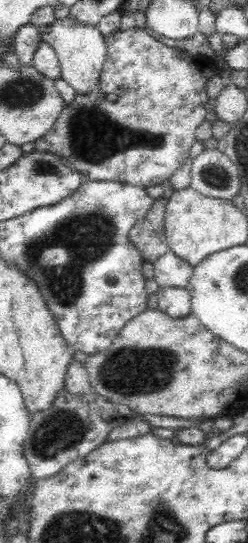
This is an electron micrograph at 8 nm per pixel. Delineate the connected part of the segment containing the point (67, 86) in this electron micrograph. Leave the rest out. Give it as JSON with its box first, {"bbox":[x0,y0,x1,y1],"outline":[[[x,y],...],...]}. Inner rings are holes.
{"bbox":[50,17,108,105],"outline":[[[68,17],[64,21],[54,19],[50,23],[50,35],[54,39],[52,49],[56,51],[60,67],[62,67],[62,79],[54,79],[54,87],[60,93],[62,101],[66,105],[70,105],[76,99],[76,95],[84,95],[84,93],[96,89],[102,67],[108,57],[106,37],[102,37],[102,33],[98,31],[96,25],[84,25],[84,23],[76,21],[74,17]]]}

